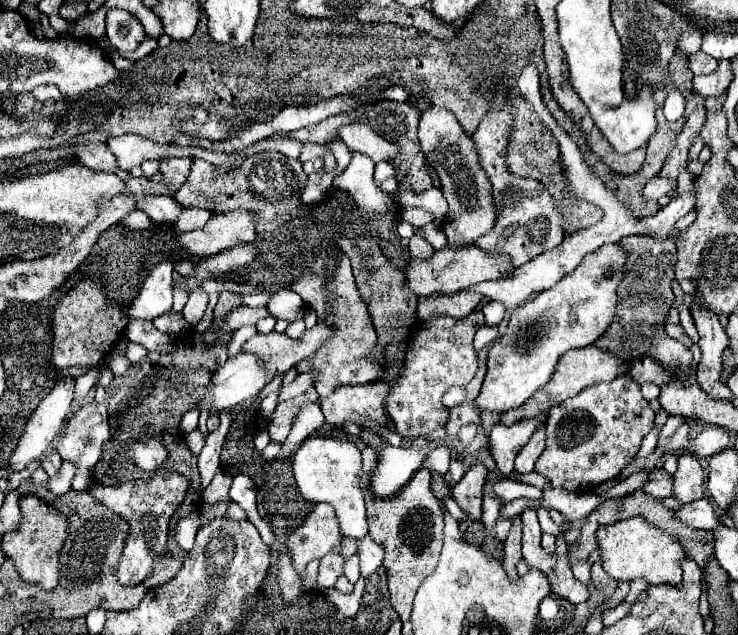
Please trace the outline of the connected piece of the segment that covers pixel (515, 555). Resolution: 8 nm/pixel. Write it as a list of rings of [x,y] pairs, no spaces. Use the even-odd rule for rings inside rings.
[[[520,518],[514,520],[512,530],[510,530],[510,534],[508,534],[506,542],[504,542],[504,562],[502,562],[502,566],[506,568],[506,574],[510,576],[510,580],[518,578],[518,574],[516,574],[516,562],[522,558],[522,554],[520,554],[522,526],[520,526],[520,522],[522,522]]]

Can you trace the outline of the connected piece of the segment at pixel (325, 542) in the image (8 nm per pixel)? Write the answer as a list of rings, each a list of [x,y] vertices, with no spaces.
[[[316,504],[302,520],[302,524],[288,536],[288,550],[292,556],[292,566],[300,578],[306,574],[306,566],[310,560],[322,558],[328,554],[334,544],[342,538],[338,530],[338,520],[334,518],[334,510],[326,504]]]

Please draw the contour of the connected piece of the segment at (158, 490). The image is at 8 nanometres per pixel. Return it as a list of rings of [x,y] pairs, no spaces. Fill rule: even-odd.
[[[156,472],[150,480],[132,480],[118,486],[96,486],[90,490],[100,504],[116,512],[130,526],[126,546],[122,550],[116,578],[122,586],[136,586],[152,572],[156,558],[162,554],[168,538],[168,522],[174,510],[180,506],[190,488],[188,478],[176,472]],[[152,482],[152,484],[150,484]]]

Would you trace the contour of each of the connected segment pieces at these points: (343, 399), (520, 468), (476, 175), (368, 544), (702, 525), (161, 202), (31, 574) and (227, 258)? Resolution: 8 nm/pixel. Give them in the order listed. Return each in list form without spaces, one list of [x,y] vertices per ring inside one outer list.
[[[370,382],[364,386],[338,386],[328,398],[322,400],[320,408],[324,418],[332,426],[342,426],[344,422],[358,422],[358,416],[368,416],[380,426],[388,424],[384,410],[384,398],[388,394],[388,384]]]
[[[544,426],[534,432],[534,436],[530,438],[530,442],[516,456],[516,472],[518,474],[532,472],[534,464],[536,464],[536,460],[538,460],[538,456],[542,452],[544,452]]]
[[[430,106],[420,114],[418,140],[420,140],[420,150],[424,152],[436,174],[440,176],[440,184],[442,184],[440,190],[448,200],[448,214],[444,222],[446,228],[442,228],[448,238],[448,244],[456,250],[472,246],[480,236],[488,234],[494,228],[498,218],[492,198],[492,184],[484,168],[480,166],[472,138],[462,130],[462,126],[458,124],[452,112],[440,106]]]
[[[364,536],[362,540],[358,540],[358,558],[360,558],[360,574],[362,578],[368,578],[380,568],[384,550],[370,536]]]
[[[708,498],[690,502],[676,514],[678,518],[682,518],[682,522],[686,522],[688,526],[696,526],[700,530],[716,530],[720,526],[720,520],[716,518],[716,512]]]
[[[146,196],[136,200],[136,210],[144,212],[152,222],[176,222],[182,206],[170,196]]]
[[[34,496],[20,498],[22,520],[18,528],[4,534],[2,550],[10,558],[26,584],[36,584],[42,590],[54,590],[58,584],[58,554],[66,540],[66,516]]]
[[[238,244],[238,246],[232,246],[232,248],[226,248],[222,252],[218,252],[216,256],[210,256],[206,260],[202,260],[198,266],[196,266],[196,276],[194,278],[184,278],[180,284],[174,284],[173,292],[173,306],[174,306],[174,290],[184,290],[184,292],[190,292],[190,290],[196,290],[200,286],[202,280],[208,280],[208,278],[216,278],[220,274],[226,274],[230,270],[238,270],[246,264],[250,264],[258,254],[258,248],[256,244]]]

